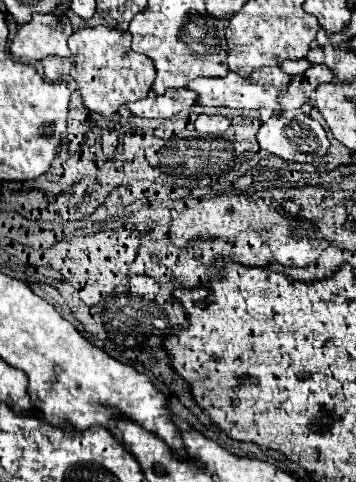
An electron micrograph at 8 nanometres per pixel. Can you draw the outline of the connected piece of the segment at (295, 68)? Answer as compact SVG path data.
M302 59L299 61L291 61L285 60L283 61L279 67L288 75L295 76L298 74L303 74L308 68L310 68L310 64L306 62L306 59Z

